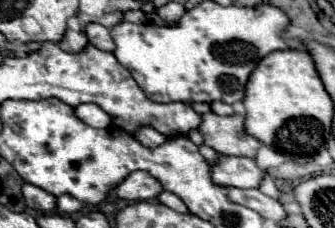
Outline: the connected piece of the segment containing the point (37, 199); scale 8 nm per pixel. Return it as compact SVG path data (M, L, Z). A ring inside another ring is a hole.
M23 184L23 196L25 196L25 202L29 208L35 208L35 210L41 210L41 212L51 212L55 210L55 196L45 192L43 188L39 186L33 186L33 184Z

